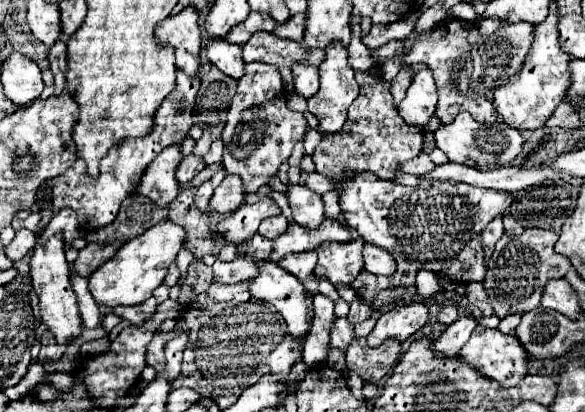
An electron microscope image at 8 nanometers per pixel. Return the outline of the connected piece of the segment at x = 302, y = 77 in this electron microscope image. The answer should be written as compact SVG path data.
M297 63L293 65L293 79L295 79L295 91L309 99L319 89L319 69L315 65Z

